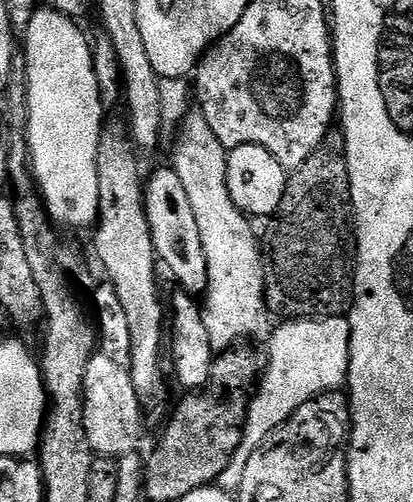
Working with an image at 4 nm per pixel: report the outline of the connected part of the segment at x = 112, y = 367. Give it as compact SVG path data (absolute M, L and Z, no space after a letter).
M95 353L88 362L84 377L84 428L94 454L118 458L134 452L143 427L141 410L143 405L135 393L128 368Z

